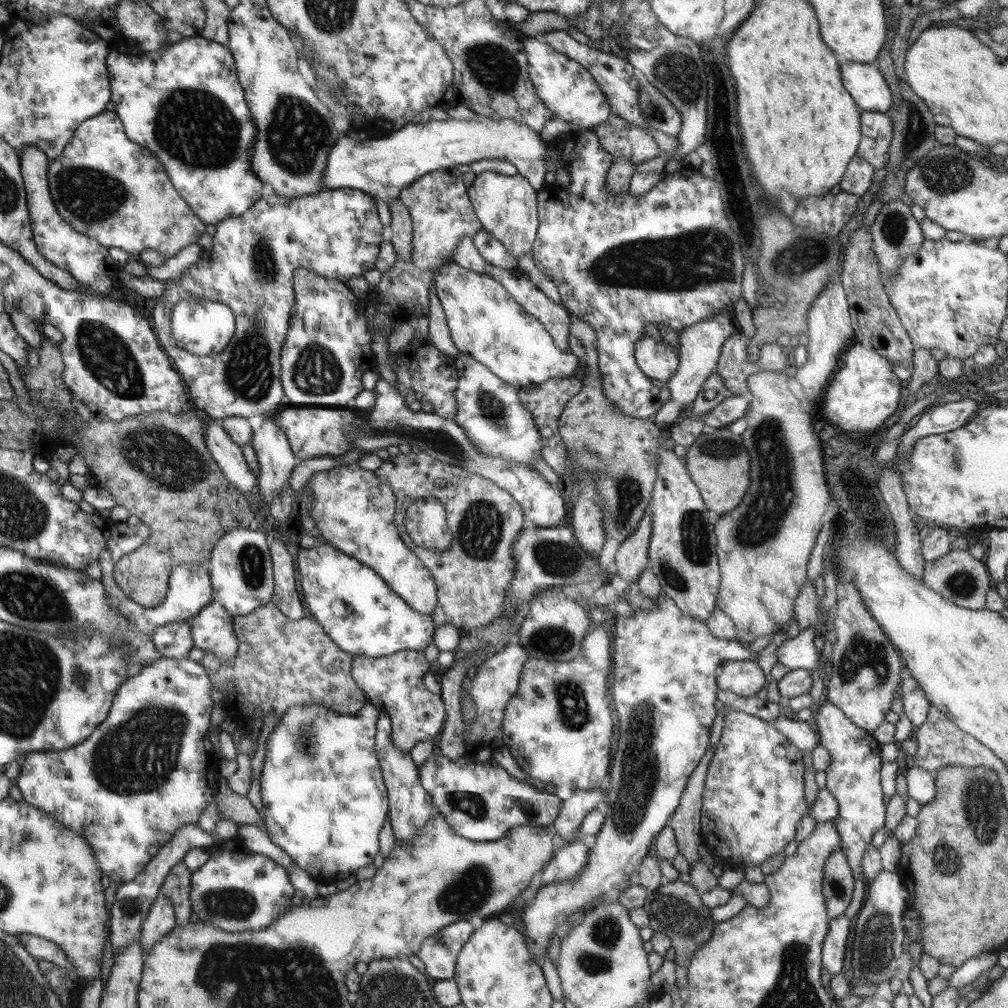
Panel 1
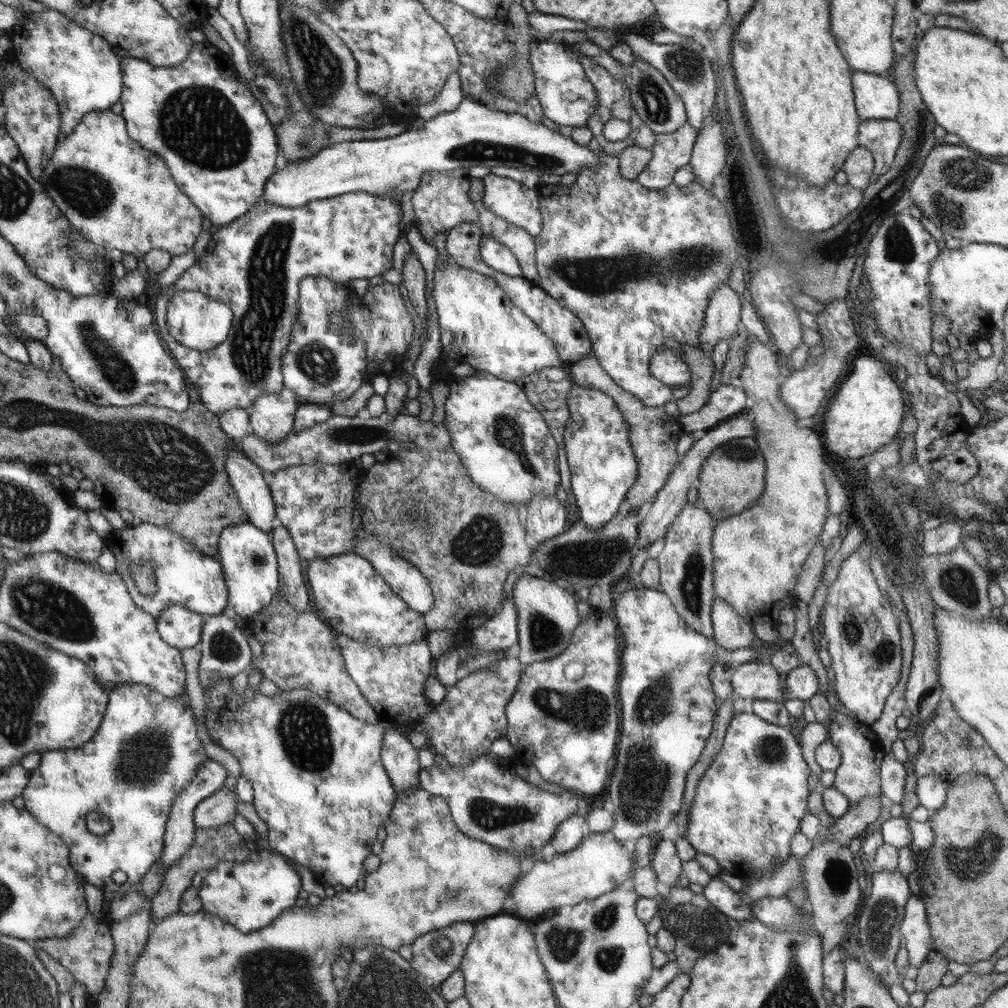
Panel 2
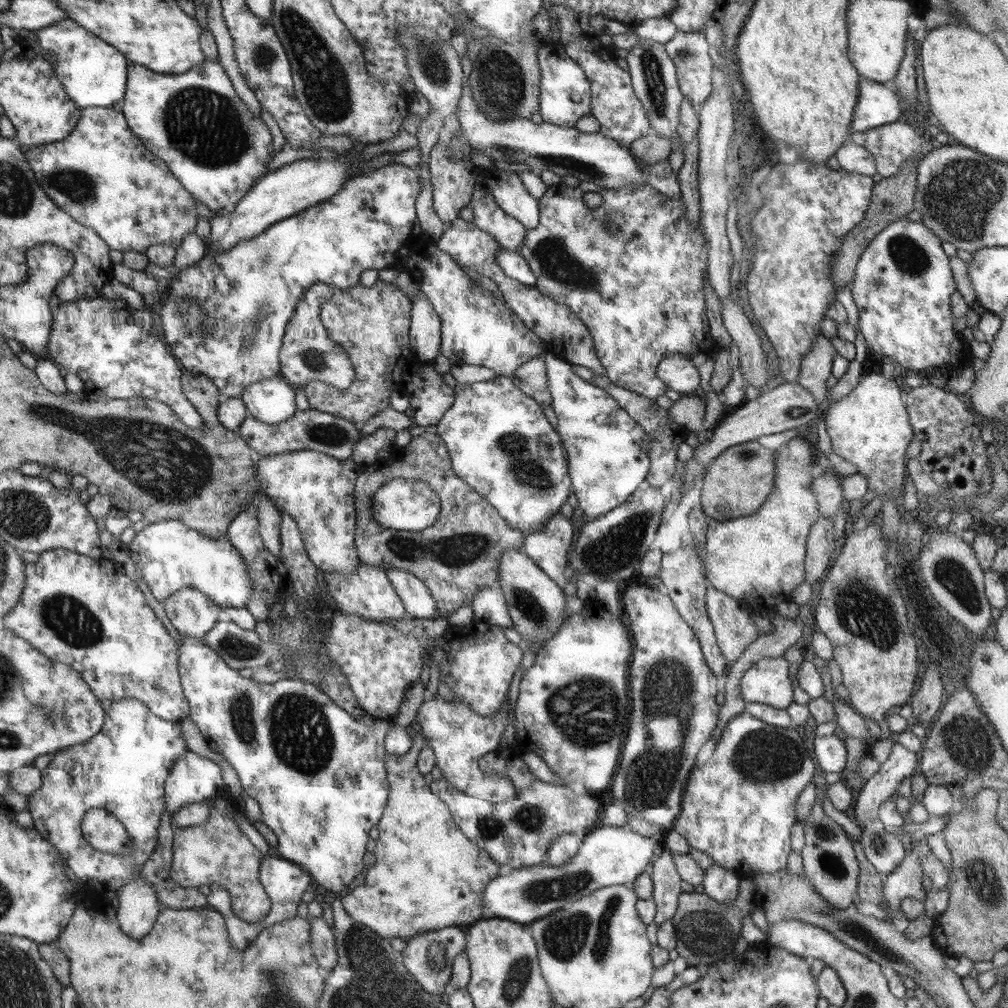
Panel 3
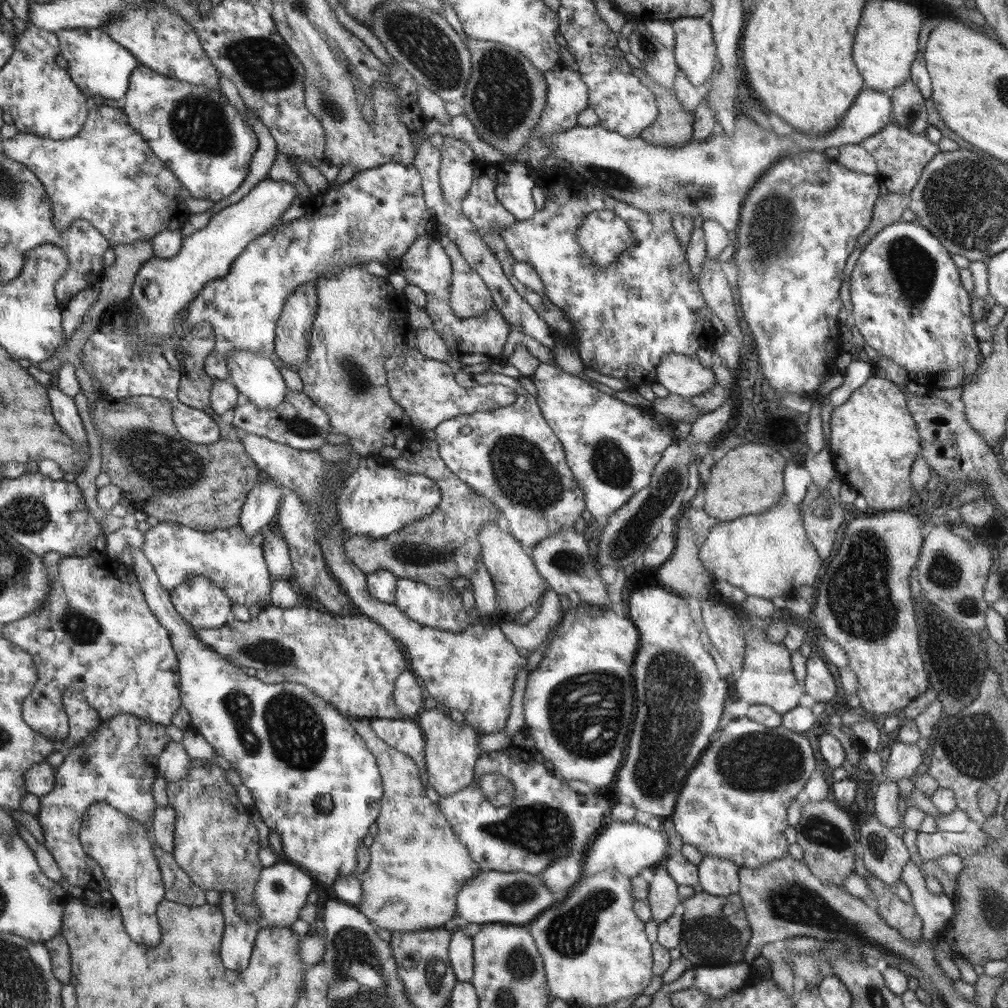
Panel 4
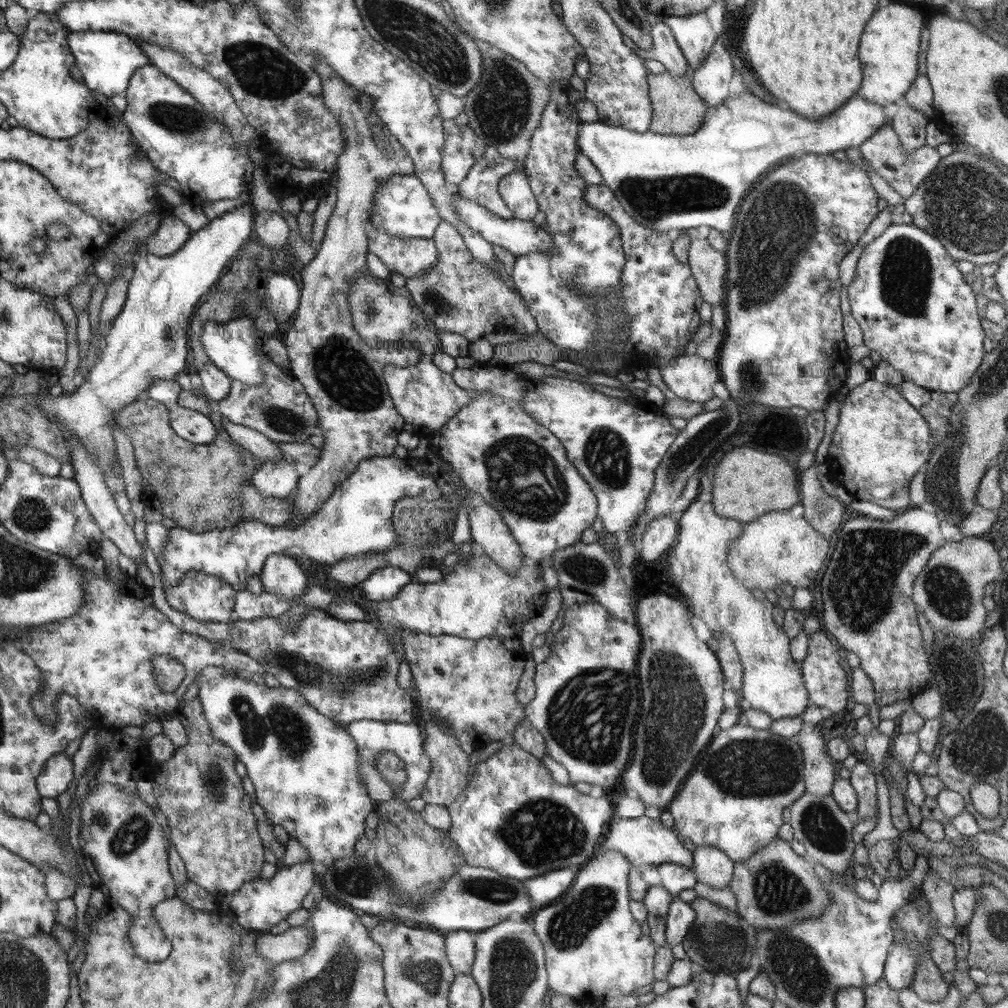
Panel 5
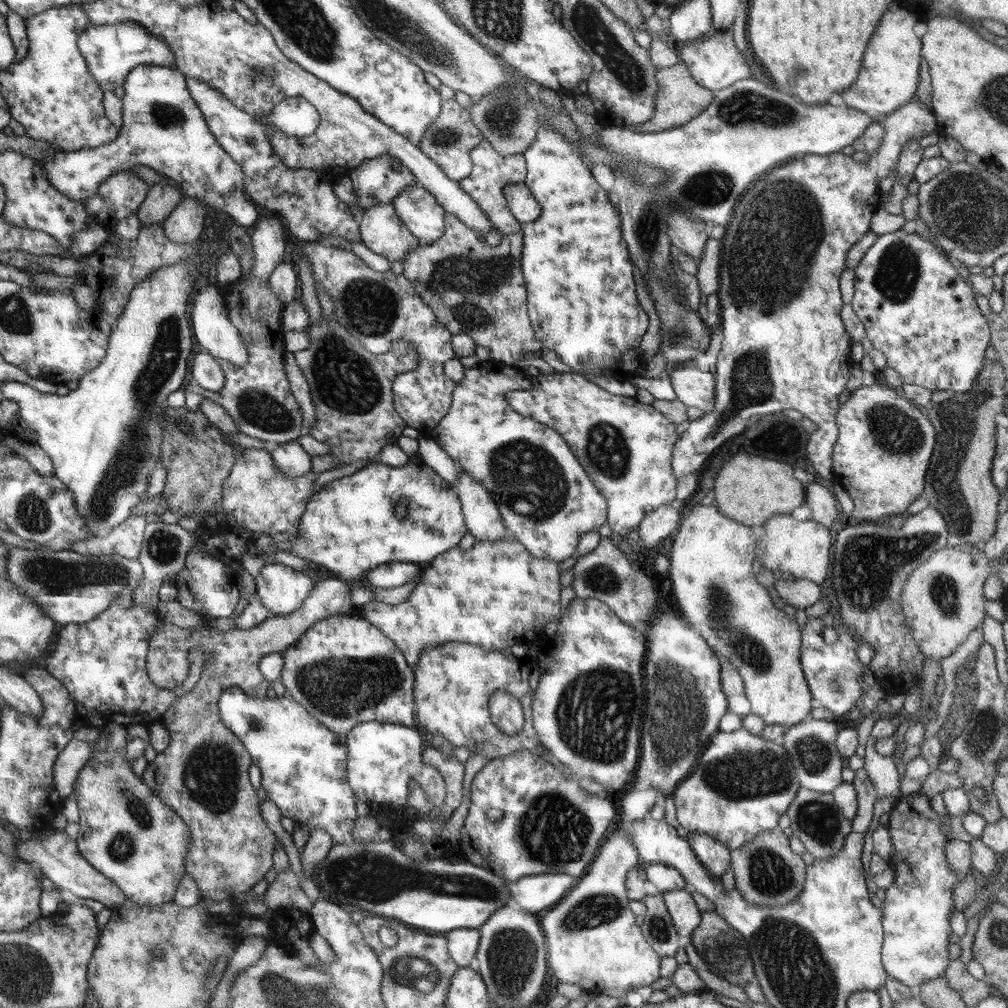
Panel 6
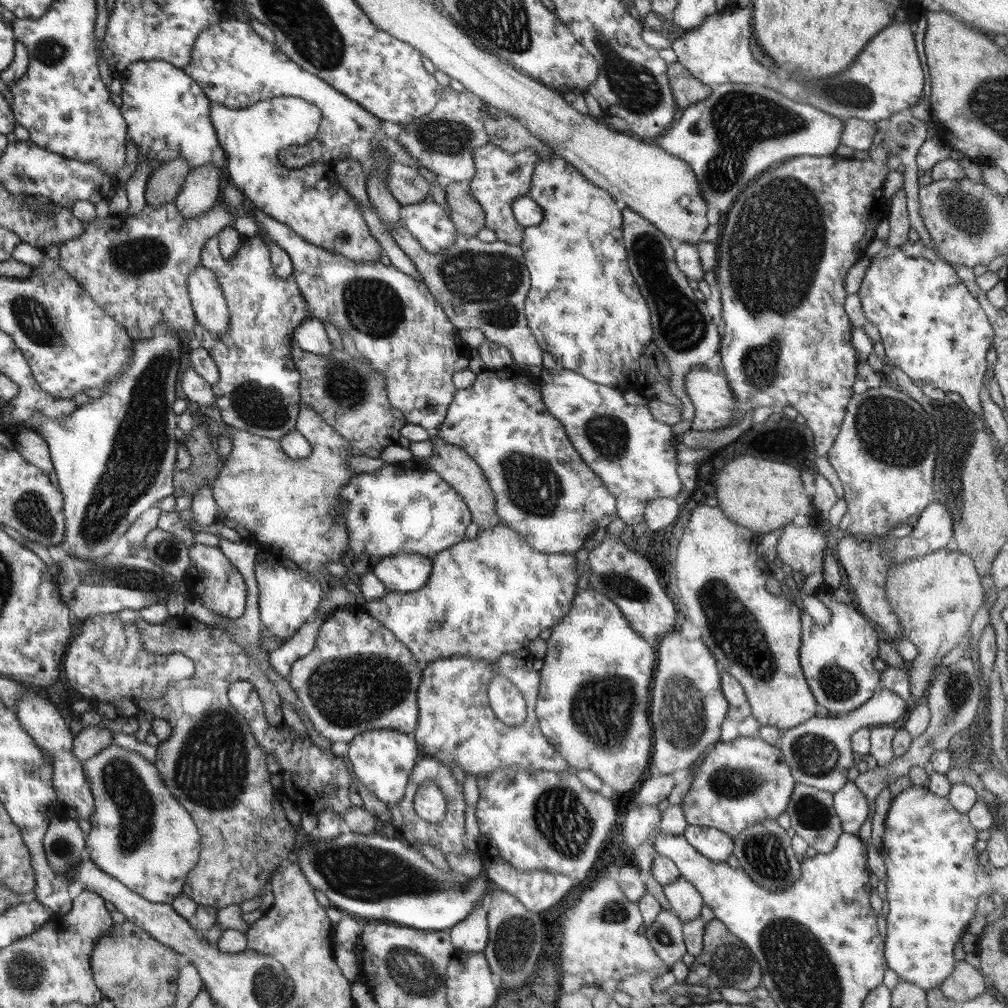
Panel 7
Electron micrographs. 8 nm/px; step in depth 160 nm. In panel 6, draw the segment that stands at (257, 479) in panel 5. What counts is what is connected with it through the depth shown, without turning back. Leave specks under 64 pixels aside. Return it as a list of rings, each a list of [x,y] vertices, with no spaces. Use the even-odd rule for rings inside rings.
[[[298,441],[279,443],[271,452],[275,465],[284,476],[304,476],[313,466],[312,456],[306,453]]]

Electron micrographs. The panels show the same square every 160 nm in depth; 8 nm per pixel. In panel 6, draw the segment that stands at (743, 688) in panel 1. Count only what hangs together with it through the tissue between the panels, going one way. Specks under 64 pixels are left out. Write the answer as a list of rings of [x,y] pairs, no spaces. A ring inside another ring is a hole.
[[[698,503],[694,505],[691,510],[690,508],[685,508],[685,513],[686,516],[684,520],[682,520],[682,522],[681,520],[679,521],[680,531],[676,531],[673,537],[671,537],[672,542],[674,542],[674,544],[672,544],[674,548],[672,548],[672,552],[670,552],[669,560],[670,577],[672,576],[672,582],[674,582],[674,596],[676,596],[676,600],[678,600],[680,610],[682,610],[682,617],[686,618],[686,620],[695,627],[695,630],[698,630],[702,639],[712,647],[712,650],[719,658],[728,659],[737,668],[745,684],[746,697],[748,697],[748,701],[752,704],[752,714],[760,716],[767,725],[781,724],[785,727],[789,727],[802,722],[804,717],[810,714],[814,700],[807,686],[801,667],[801,631],[799,630],[796,620],[790,620],[782,608],[778,609],[774,607],[768,590],[758,583],[756,574],[751,573],[752,564],[754,564],[755,560],[755,546],[759,539],[758,530],[720,514],[720,511],[714,505],[702,505]]]

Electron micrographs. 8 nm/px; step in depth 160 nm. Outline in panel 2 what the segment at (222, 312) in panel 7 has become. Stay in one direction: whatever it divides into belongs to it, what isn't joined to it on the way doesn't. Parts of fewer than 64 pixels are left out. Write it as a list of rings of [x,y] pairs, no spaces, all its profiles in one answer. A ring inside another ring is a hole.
[[[280,392],[261,396],[245,411],[256,436],[268,442],[281,442],[294,431],[298,398],[284,398]]]

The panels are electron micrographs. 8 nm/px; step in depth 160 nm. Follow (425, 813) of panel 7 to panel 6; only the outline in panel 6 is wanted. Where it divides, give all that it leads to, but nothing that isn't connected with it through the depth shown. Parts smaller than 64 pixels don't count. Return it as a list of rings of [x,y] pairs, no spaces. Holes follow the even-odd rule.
[[[376,721],[358,723],[343,740],[347,745],[347,776],[359,801],[367,802],[374,808],[404,806],[410,784],[414,782],[424,789],[429,803],[437,807],[443,803],[445,780],[437,768],[424,762],[424,740],[416,727]]]

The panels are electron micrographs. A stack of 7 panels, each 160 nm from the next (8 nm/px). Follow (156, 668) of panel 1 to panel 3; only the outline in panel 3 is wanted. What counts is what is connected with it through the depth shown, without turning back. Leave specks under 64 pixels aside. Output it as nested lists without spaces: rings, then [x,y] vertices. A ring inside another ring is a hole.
[[[134,698],[118,700],[108,708],[106,722],[102,730],[87,743],[77,744],[54,753],[48,766],[43,768],[42,787],[27,795],[27,810],[33,818],[35,830],[58,849],[68,868],[90,886],[103,887],[106,890],[122,888],[132,882],[139,870],[154,852],[158,842],[158,826],[164,808],[164,791],[166,780],[170,778],[172,767],[186,752],[187,741],[184,740],[180,722],[164,720],[153,713],[146,704]],[[94,808],[104,808],[113,813],[125,825],[131,834],[134,851],[127,855],[100,852],[86,840],[82,832],[83,816]]]

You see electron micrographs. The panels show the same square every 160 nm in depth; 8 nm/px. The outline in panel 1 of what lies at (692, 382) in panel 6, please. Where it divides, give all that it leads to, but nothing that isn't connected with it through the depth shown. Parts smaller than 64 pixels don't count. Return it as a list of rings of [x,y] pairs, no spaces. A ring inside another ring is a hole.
[[[644,335],[634,345],[634,359],[648,378],[667,381],[678,368],[679,357],[664,339]]]

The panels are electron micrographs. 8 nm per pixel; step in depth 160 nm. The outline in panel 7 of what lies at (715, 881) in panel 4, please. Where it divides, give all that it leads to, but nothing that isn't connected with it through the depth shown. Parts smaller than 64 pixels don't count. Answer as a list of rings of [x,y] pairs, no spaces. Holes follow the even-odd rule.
[[[688,825],[683,837],[712,862],[725,862],[732,855],[734,840],[718,828]]]

